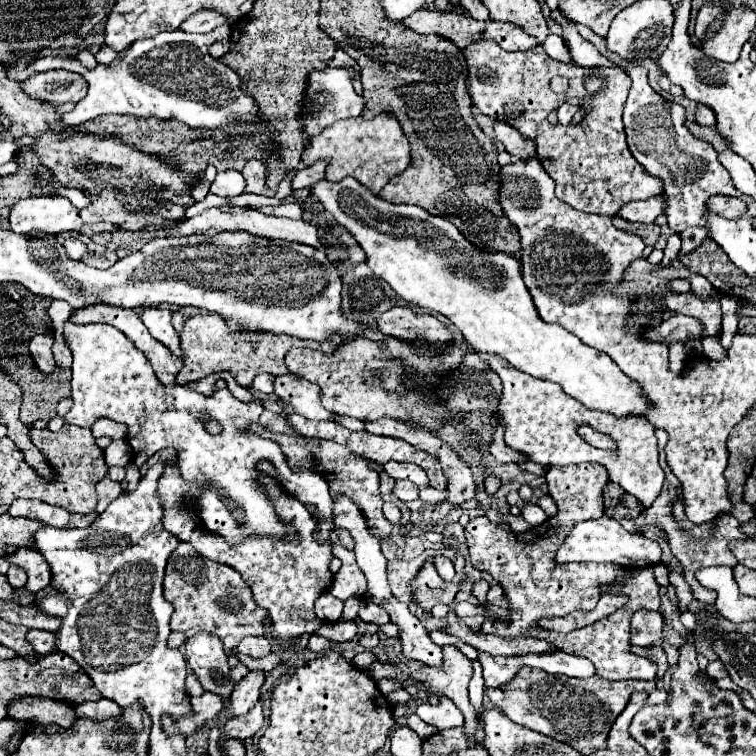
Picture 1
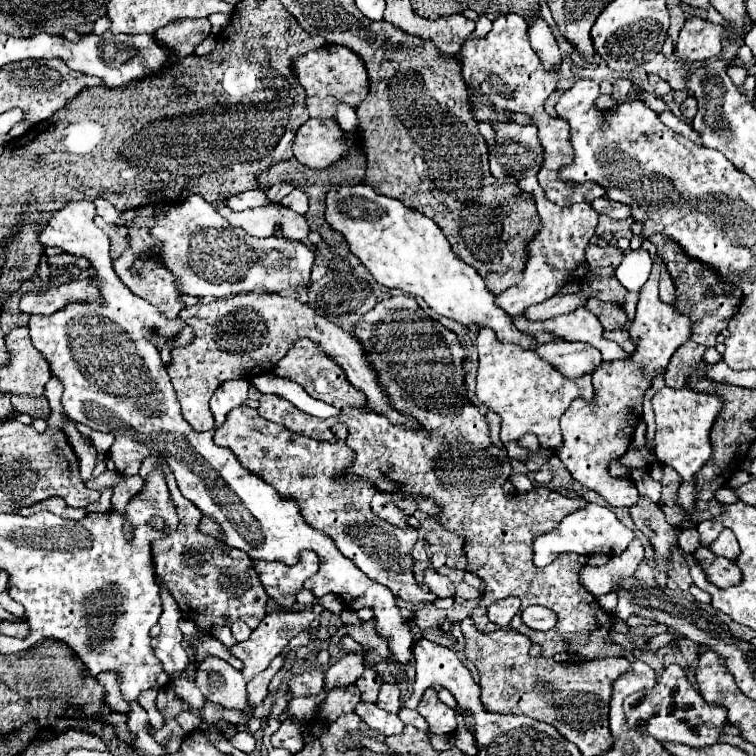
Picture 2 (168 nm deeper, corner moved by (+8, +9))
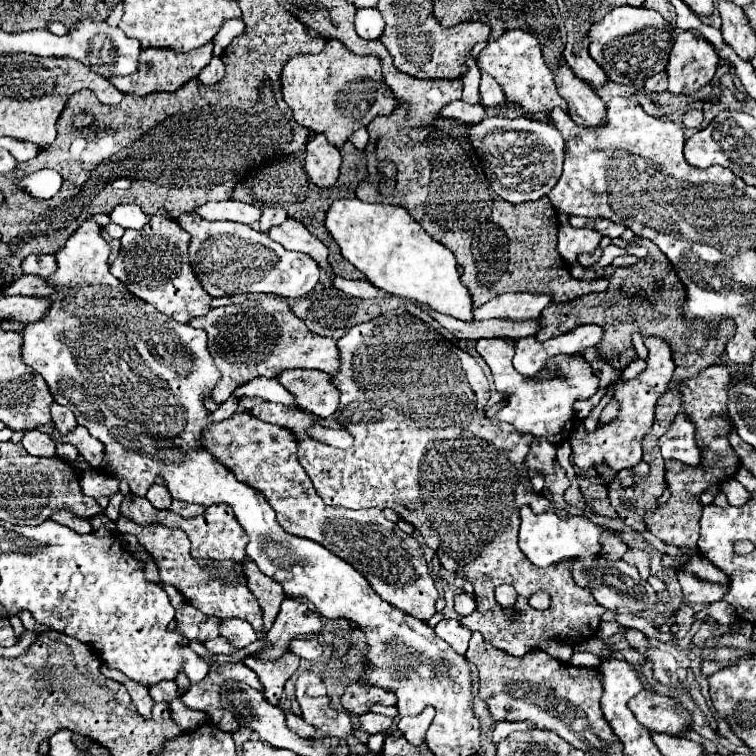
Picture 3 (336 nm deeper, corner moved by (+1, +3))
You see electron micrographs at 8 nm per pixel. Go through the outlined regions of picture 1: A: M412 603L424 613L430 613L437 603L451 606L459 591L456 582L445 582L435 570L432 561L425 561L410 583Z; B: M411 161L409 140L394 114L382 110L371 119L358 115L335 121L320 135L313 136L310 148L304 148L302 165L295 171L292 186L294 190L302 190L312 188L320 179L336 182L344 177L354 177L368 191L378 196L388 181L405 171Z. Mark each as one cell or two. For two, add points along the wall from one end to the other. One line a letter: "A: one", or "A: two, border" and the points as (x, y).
A: one
B: two, border (302, 165), (311, 165), (318, 159), (324, 159), (326, 161), (324, 178)

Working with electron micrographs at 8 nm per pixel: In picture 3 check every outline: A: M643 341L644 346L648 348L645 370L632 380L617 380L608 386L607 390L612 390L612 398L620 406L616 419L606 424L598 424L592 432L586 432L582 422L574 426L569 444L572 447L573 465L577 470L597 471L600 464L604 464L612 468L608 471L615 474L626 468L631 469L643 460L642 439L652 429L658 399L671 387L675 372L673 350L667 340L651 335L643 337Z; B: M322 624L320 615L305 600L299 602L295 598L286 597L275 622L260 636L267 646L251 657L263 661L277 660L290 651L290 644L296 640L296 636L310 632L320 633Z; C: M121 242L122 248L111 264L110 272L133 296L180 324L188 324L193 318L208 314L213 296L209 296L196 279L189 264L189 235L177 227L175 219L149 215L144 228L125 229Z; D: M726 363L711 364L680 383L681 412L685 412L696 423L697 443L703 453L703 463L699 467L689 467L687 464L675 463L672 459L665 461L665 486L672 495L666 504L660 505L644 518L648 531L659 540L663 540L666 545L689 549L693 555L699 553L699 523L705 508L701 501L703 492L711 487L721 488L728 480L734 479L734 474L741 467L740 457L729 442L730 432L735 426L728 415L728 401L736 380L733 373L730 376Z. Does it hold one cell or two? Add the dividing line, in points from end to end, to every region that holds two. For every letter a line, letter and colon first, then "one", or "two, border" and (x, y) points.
A: one
B: one
C: one
D: one

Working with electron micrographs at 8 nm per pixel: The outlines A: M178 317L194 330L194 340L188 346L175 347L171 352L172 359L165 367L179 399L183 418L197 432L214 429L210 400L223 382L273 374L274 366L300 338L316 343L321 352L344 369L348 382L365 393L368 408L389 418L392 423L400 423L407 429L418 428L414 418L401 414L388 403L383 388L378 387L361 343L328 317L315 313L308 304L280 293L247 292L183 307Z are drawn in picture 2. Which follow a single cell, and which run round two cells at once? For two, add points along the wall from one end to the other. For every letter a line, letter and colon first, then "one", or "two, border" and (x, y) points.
A: one

